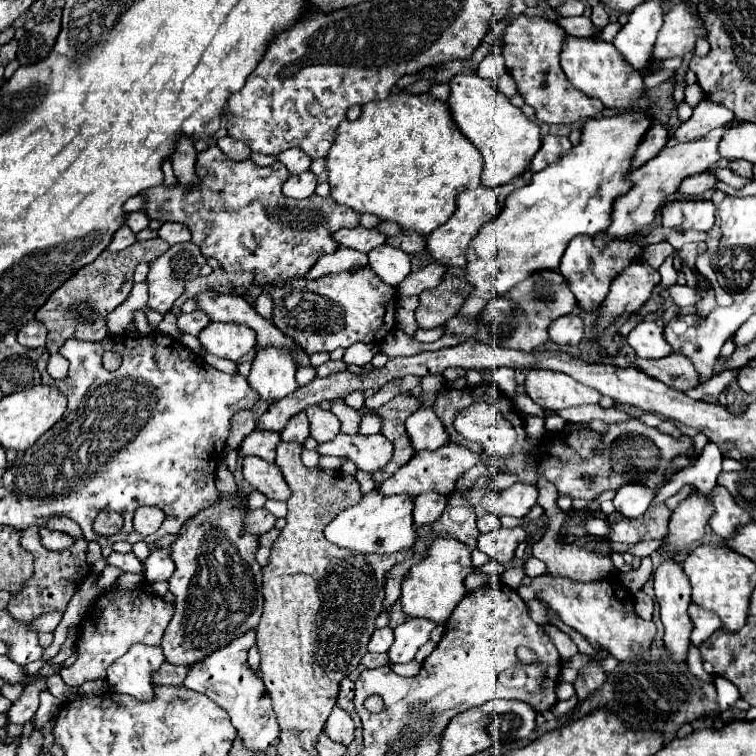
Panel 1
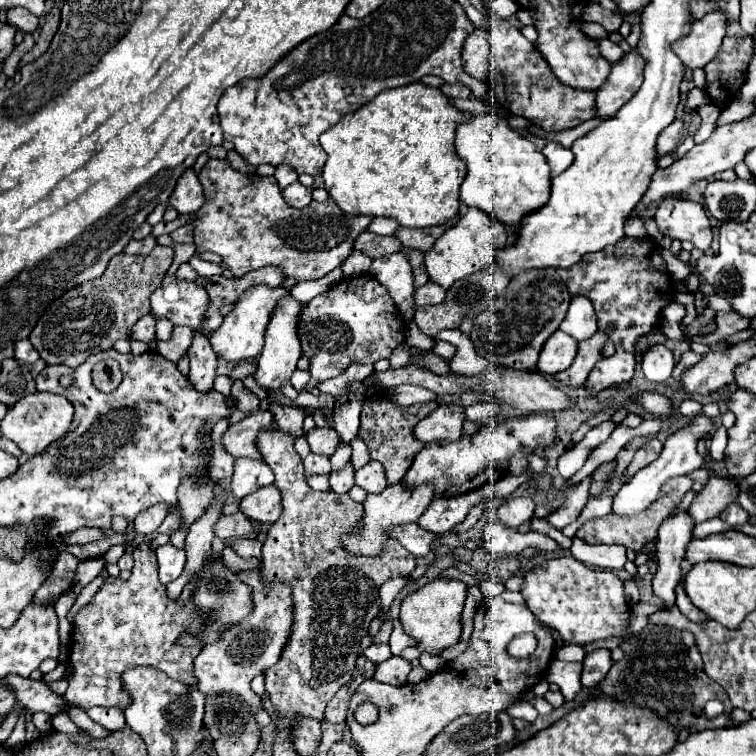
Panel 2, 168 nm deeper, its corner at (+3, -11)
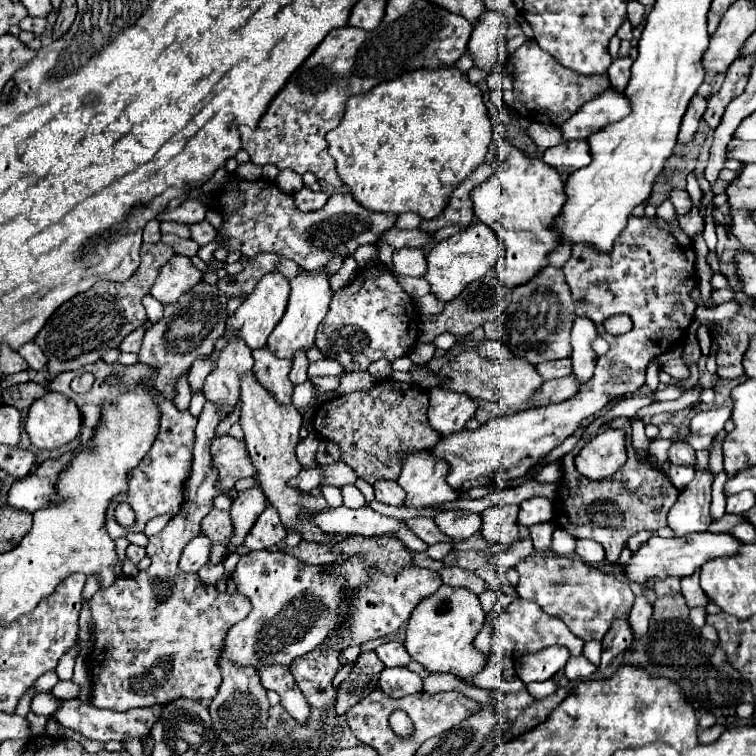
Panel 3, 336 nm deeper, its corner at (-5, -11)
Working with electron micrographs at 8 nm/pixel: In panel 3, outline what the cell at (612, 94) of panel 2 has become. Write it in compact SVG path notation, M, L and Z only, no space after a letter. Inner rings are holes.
M606 89L600 97L588 101L564 127L562 139L572 141L572 139L588 139L588 135L604 129L610 123L616 123L624 119L630 113L630 101L626 99L624 93L616 93L612 89Z

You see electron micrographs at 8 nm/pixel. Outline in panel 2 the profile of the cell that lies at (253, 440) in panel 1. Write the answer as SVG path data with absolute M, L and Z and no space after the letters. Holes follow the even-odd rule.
M236 459L232 475L232 495L242 499L262 485L274 483L272 469L264 459Z

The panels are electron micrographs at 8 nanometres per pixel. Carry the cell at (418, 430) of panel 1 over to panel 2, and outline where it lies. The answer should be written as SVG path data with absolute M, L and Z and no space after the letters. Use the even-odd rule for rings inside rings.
M442 405L414 427L414 435L424 445L432 441L456 441L460 439L462 433L462 421L464 421L462 405Z

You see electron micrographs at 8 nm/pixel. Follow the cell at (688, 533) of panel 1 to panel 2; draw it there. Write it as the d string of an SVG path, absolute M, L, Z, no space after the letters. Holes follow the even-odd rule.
M710 479L694 497L692 505L688 507L688 515L694 519L694 523L720 517L720 513L736 499L736 491L738 487L728 479Z

